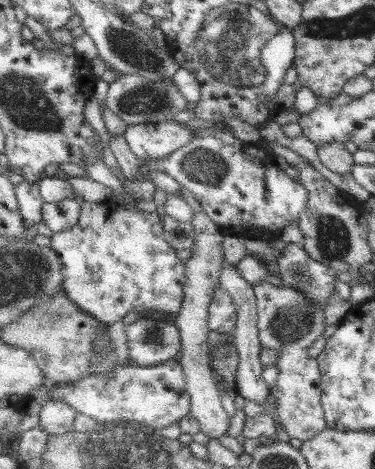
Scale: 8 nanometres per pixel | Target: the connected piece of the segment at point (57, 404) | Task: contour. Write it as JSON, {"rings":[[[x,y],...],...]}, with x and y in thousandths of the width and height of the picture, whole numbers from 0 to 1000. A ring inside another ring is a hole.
{"rings":[[[171,851],[128,853],[107,881],[107,908],[131,930],[171,928],[200,913],[208,872]]]}

